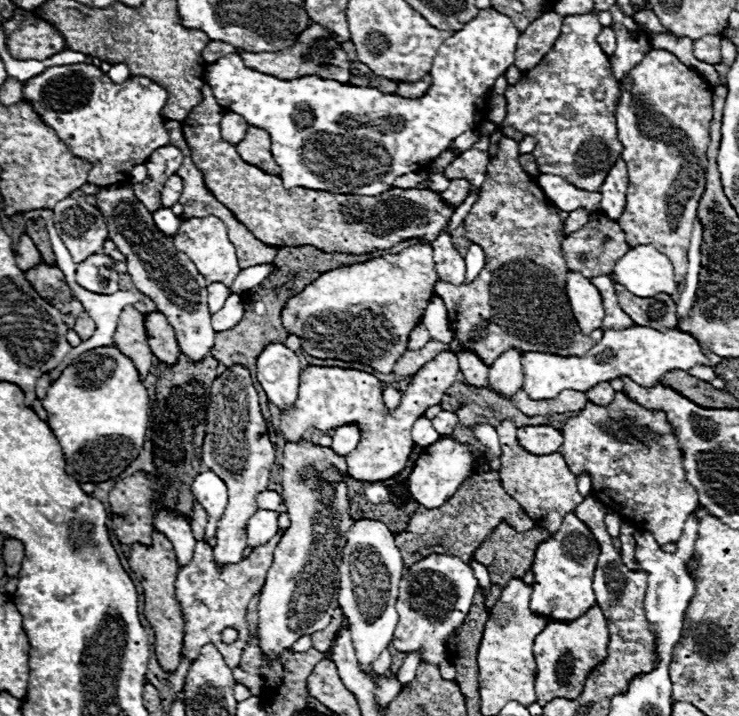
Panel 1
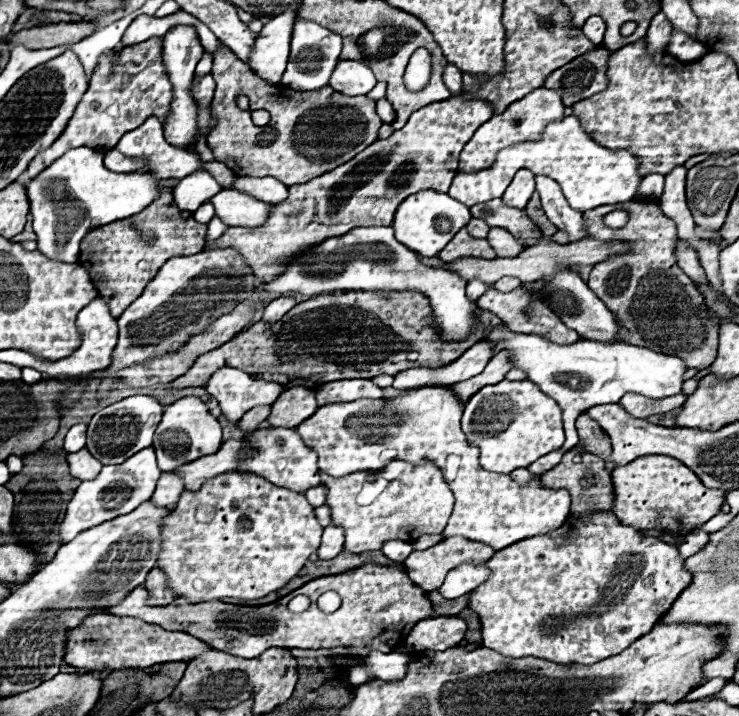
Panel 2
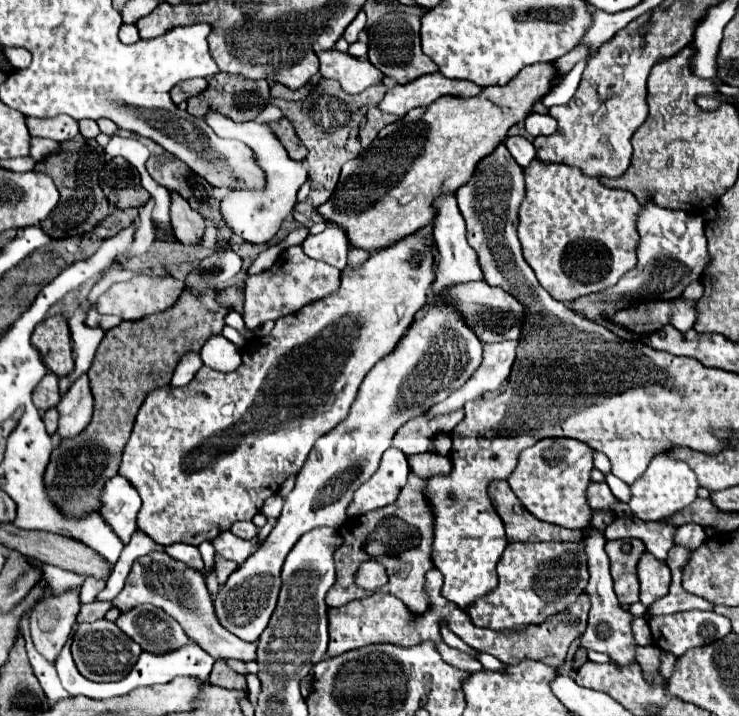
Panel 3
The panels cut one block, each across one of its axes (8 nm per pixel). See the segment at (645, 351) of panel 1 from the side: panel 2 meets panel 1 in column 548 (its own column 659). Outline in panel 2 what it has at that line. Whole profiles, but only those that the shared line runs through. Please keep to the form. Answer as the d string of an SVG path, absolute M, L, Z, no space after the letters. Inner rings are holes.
M508 328L492 330L486 340L498 344L498 350L510 350L514 366L522 368L528 374L528 380L540 386L540 390L552 396L560 408L564 418L566 442L562 444L562 452L572 450L578 444L578 434L574 422L580 414L596 404L614 404L626 392L638 392L648 398L660 400L682 392L682 374L686 372L684 364L676 356L656 354L648 348L632 346L626 342L600 344L592 340L580 340L570 346L558 346L546 342L536 334L514 334ZM576 376L576 386L574 386Z

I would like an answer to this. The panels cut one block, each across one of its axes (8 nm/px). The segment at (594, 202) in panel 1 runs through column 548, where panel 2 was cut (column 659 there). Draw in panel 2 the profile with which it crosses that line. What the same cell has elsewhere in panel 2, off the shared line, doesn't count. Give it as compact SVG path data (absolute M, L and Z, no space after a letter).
M648 174L642 178L634 200L640 200L640 202L658 200L662 196L662 190L664 190L664 176L662 174Z

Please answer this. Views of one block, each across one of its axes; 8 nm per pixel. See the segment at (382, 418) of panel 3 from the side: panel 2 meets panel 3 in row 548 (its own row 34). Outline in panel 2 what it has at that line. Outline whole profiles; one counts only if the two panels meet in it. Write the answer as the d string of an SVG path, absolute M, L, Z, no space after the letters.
M284 12L266 22L258 32L256 42L252 44L248 66L258 78L270 84L278 84L280 76L284 74L290 54L292 24L294 24L294 14Z

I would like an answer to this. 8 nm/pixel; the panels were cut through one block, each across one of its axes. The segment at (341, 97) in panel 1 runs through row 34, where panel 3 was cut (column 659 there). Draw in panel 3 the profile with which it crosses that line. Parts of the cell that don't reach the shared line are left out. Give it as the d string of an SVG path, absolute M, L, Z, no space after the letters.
M662 452L650 460L646 472L640 478L636 478L636 482L632 484L630 508L636 518L664 520L696 500L696 486L698 486L698 480L696 480L696 474L690 470L690 466L682 460L672 458L668 452Z

